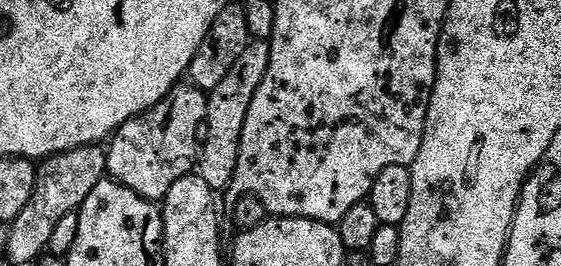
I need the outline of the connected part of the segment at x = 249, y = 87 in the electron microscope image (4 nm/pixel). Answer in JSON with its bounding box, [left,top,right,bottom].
[196,41,269,193]

